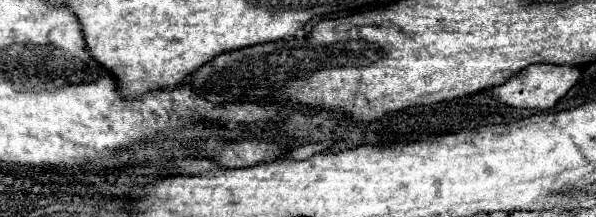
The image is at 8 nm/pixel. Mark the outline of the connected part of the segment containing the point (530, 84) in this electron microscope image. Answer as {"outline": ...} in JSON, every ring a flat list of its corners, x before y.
{"outline":[[531,64,517,72,513,78,509,78,505,84,497,86,491,90,491,96,513,108,529,108,529,110,549,110,553,108,565,94,567,90,579,80,579,68,575,66,555,66,555,64]]}

